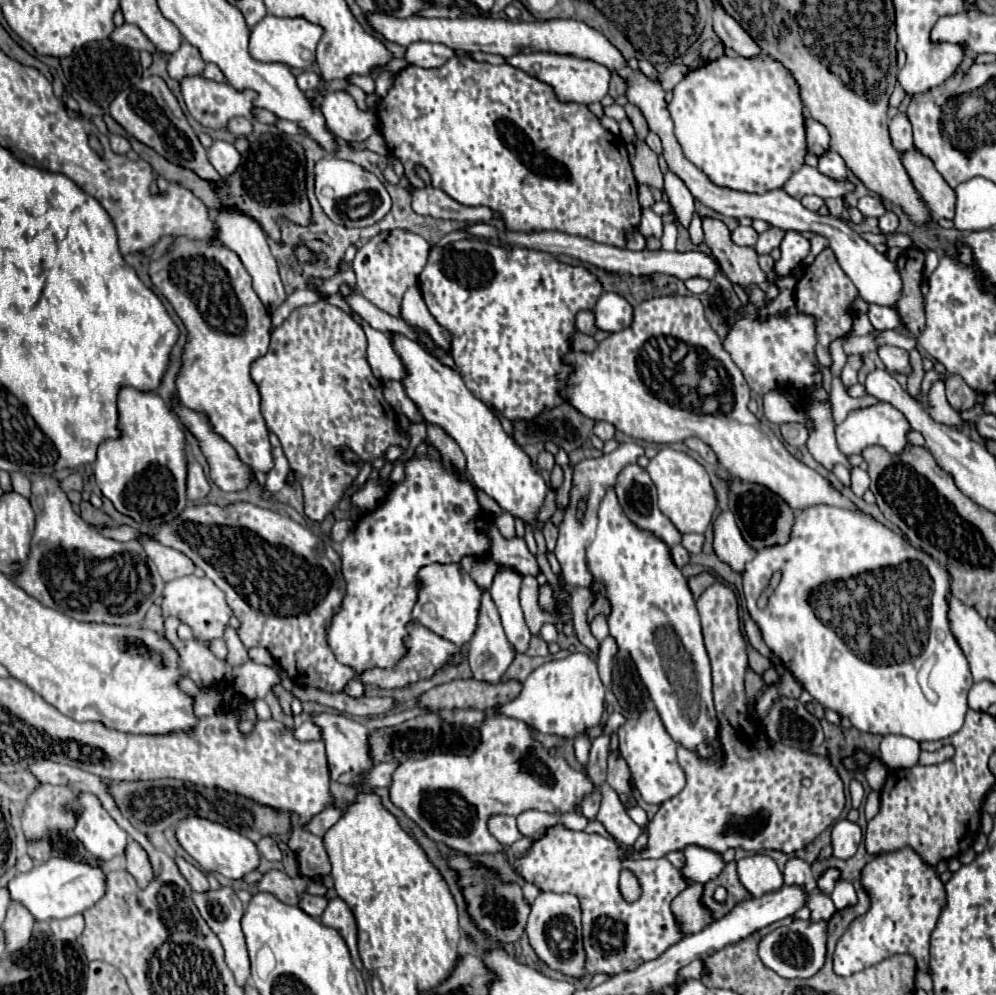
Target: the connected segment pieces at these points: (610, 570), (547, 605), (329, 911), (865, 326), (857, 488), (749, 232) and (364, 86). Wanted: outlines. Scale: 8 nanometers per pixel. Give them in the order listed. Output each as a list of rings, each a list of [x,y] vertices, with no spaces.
[[[610,487],[600,501],[598,531],[594,541],[586,547],[586,565],[594,581],[604,585],[604,595],[610,601],[612,607],[608,615],[610,635],[616,639],[618,649],[630,653],[638,669],[638,675],[650,693],[650,699],[654,701],[656,711],[662,717],[666,731],[672,735],[676,743],[696,751],[702,757],[708,757],[712,751],[704,745],[704,741],[716,737],[718,721],[712,705],[710,659],[702,641],[696,599],[688,587],[688,579],[674,565],[670,547],[658,537],[654,537],[654,533],[638,529],[638,525],[634,525],[626,517],[626,513],[622,513],[614,487]]]
[[[548,585],[540,587],[540,599],[538,599],[538,603],[540,603],[540,607],[542,607],[544,611],[556,609],[556,603],[554,603],[554,599],[552,599],[552,591],[550,591]]]
[[[332,899],[326,907],[326,911],[322,913],[322,919],[320,919],[326,927],[332,927],[336,929],[342,939],[346,941],[348,949],[350,949],[350,955],[352,955],[352,961],[358,969],[362,969],[362,961],[360,961],[360,955],[358,955],[358,947],[356,947],[356,919],[350,911],[350,907],[340,899]]]
[[[854,313],[854,325],[852,325],[852,329],[850,329],[850,333],[846,337],[850,337],[850,335],[864,335],[864,333],[870,333],[872,329],[874,327],[870,325],[866,313]]]
[[[854,467],[850,471],[850,475],[851,475],[850,489],[856,496],[862,497],[870,486],[870,478],[867,472],[862,470],[860,467]]]
[[[736,227],[732,233],[730,233],[732,241],[736,245],[748,245],[748,247],[754,247],[756,245],[756,239],[758,239],[758,233],[752,229],[752,227]]]
[[[352,75],[352,77],[348,77],[348,81],[358,85],[364,93],[374,93],[376,91],[376,85],[374,85],[372,77],[356,77],[356,75]]]

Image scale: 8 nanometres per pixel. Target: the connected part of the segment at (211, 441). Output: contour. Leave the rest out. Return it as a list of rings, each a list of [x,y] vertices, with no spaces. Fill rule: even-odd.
[[[176,405],[176,413],[180,421],[198,437],[202,453],[208,457],[210,463],[210,479],[222,491],[240,491],[246,489],[250,469],[236,457],[234,449],[218,437],[204,415],[186,409],[184,405]]]

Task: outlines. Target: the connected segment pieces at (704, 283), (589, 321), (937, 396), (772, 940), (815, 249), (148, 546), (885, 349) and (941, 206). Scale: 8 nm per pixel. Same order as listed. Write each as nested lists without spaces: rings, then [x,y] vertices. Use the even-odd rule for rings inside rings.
[[[692,278],[685,281],[685,286],[693,295],[699,295],[707,291],[710,282],[702,278]]]
[[[580,311],[576,315],[576,329],[586,333],[586,335],[594,335],[596,327],[594,327],[594,315],[590,311]]]
[[[942,379],[932,383],[932,387],[928,391],[928,403],[926,405],[928,405],[930,417],[934,421],[944,423],[944,425],[960,431],[960,415],[948,405],[948,401],[946,401],[946,385],[944,385]]]
[[[794,919],[788,927],[778,927],[760,941],[760,959],[766,967],[786,979],[806,979],[818,973],[826,961],[826,923]]]
[[[814,235],[810,239],[810,253],[808,253],[804,265],[810,265],[810,261],[814,261],[814,257],[818,257],[818,253],[822,253],[826,247],[828,247],[828,241],[824,237],[820,237],[820,235]]]
[[[146,541],[144,549],[148,557],[154,561],[160,577],[164,581],[172,581],[182,575],[190,575],[194,571],[194,563],[176,549],[170,549],[166,545],[158,545],[158,541]]]
[[[882,345],[882,347],[878,347],[878,355],[890,373],[910,373],[908,351],[904,351],[900,347]]]
[[[908,151],[902,155],[902,165],[910,175],[910,181],[930,213],[942,219],[954,219],[954,189],[942,179],[934,163],[920,151]]]

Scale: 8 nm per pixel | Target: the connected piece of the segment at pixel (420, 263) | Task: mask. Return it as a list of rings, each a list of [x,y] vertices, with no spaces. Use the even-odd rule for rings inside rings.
[[[394,229],[388,233],[376,235],[364,247],[360,247],[352,263],[360,293],[382,311],[394,317],[400,317],[400,299],[410,285],[418,283],[418,275],[426,265],[428,253],[430,253],[430,245],[416,233]]]

